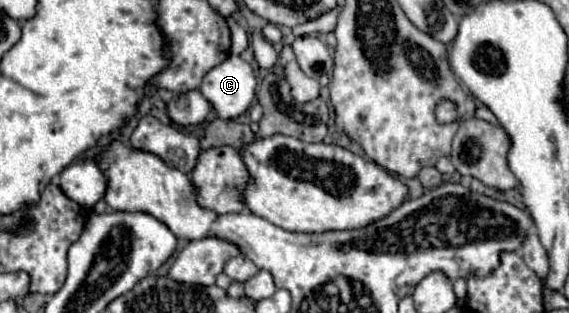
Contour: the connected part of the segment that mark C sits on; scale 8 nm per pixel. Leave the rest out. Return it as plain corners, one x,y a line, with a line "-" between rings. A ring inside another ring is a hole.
229,55
203,77
201,95
209,101
219,119
235,119
251,107
255,83
251,65
237,55

